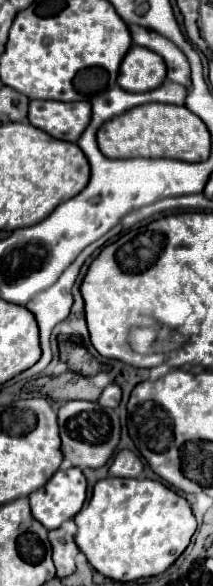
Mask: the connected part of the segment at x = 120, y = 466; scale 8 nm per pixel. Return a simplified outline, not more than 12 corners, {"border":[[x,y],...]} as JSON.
{"border":[[133,451],[115,455],[109,475],[141,477],[143,463]]}

